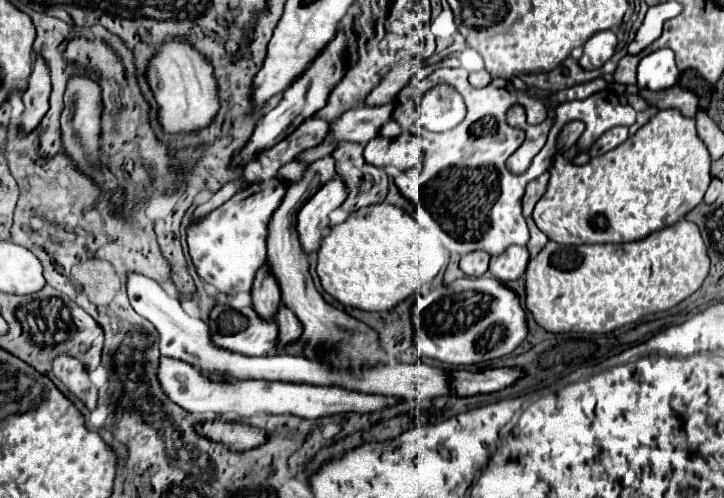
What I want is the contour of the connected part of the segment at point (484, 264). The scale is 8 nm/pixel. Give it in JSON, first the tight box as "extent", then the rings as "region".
{"extent":[458,251,490,277],"region":[[[474,251],[474,253],[468,253],[460,259],[458,267],[462,269],[464,275],[468,277],[480,277],[488,271],[488,263],[490,263],[490,255],[484,253],[484,251]]]}

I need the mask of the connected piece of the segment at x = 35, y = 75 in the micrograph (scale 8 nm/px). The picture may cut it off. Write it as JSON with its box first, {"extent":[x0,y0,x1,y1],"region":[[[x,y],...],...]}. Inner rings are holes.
{"extent":[22,55,52,133],"region":[[[38,55],[34,71],[30,75],[28,81],[28,89],[22,95],[24,101],[24,133],[30,133],[40,119],[44,117],[44,113],[48,111],[48,97],[52,91],[52,83],[50,83],[50,69],[46,65],[46,61]]]}

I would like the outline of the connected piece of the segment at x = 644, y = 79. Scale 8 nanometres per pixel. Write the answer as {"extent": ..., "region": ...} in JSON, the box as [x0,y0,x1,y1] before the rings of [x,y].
{"extent":[638,49,678,91],"region":[[[658,49],[640,59],[638,65],[638,87],[648,91],[670,89],[678,81],[678,67],[674,63],[674,53],[670,49]]]}

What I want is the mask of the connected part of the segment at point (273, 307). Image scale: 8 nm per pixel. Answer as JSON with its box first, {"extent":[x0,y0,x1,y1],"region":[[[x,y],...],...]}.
{"extent":[252,265,280,319],"region":[[[264,265],[256,273],[256,279],[252,285],[252,309],[260,317],[274,319],[274,313],[278,311],[278,307],[280,307],[280,287]]]}

